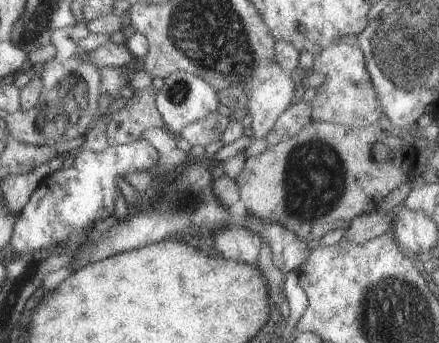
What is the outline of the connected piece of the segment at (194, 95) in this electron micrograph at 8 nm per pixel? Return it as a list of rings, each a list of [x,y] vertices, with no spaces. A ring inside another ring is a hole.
[[[175,71],[162,78],[163,85],[156,92],[154,104],[159,111],[159,116],[163,121],[164,129],[170,135],[176,135],[185,128],[187,124],[193,124],[201,118],[215,111],[220,103],[218,94],[212,86],[207,84],[201,77],[193,76],[187,71]]]

